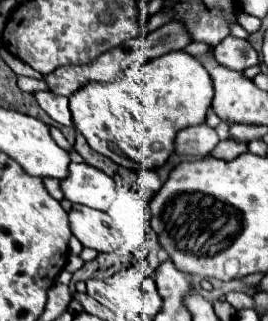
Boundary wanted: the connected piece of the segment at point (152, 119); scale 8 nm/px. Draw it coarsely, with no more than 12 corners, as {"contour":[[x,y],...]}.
{"contour":[[169,52],[69,98],[89,146],[161,168],[205,122],[213,84]]}

